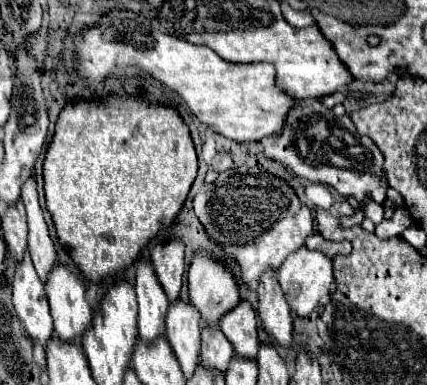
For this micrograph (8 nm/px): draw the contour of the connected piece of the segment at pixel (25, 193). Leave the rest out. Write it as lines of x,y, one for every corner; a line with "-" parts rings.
30,177
22,185
22,203
28,213
28,251
32,255
32,261
34,261
34,267
36,267
40,279
46,281
46,275
54,267
56,251
54,251
54,243
48,233
48,225
44,221
40,203
38,203
34,177

